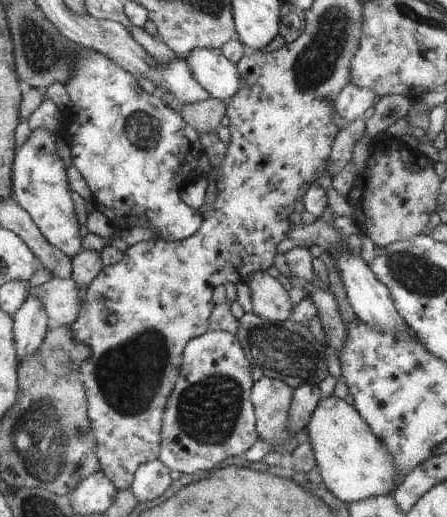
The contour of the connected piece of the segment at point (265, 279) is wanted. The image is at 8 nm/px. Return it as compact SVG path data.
M268 271L253 274L248 287L251 291L252 312L267 323L281 324L292 315L289 291Z

